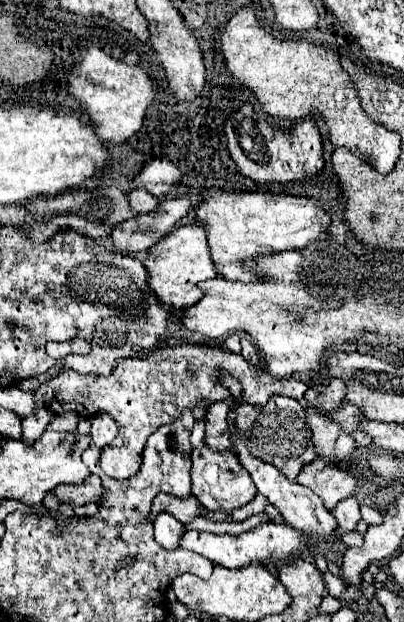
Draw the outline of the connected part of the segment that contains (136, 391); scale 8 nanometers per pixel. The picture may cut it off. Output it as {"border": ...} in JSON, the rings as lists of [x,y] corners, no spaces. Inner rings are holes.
{"border":[[[176,344],[162,346],[146,356],[124,358],[108,376],[78,374],[64,368],[58,376],[50,378],[34,390],[38,408],[48,408],[54,414],[74,412],[82,418],[92,414],[108,414],[118,424],[116,438],[100,452],[102,470],[114,480],[128,480],[140,472],[142,452],[150,434],[162,424],[170,424],[182,416],[182,410],[194,408],[200,400],[220,402],[230,400],[230,390],[218,382],[218,374],[226,372],[242,384],[242,402],[266,404],[272,396],[288,396],[300,400],[308,386],[296,378],[274,378],[262,368],[254,368],[240,354],[226,352],[202,344]],[[68,406],[68,408],[66,408]],[[90,414],[90,416],[88,416]]]}

